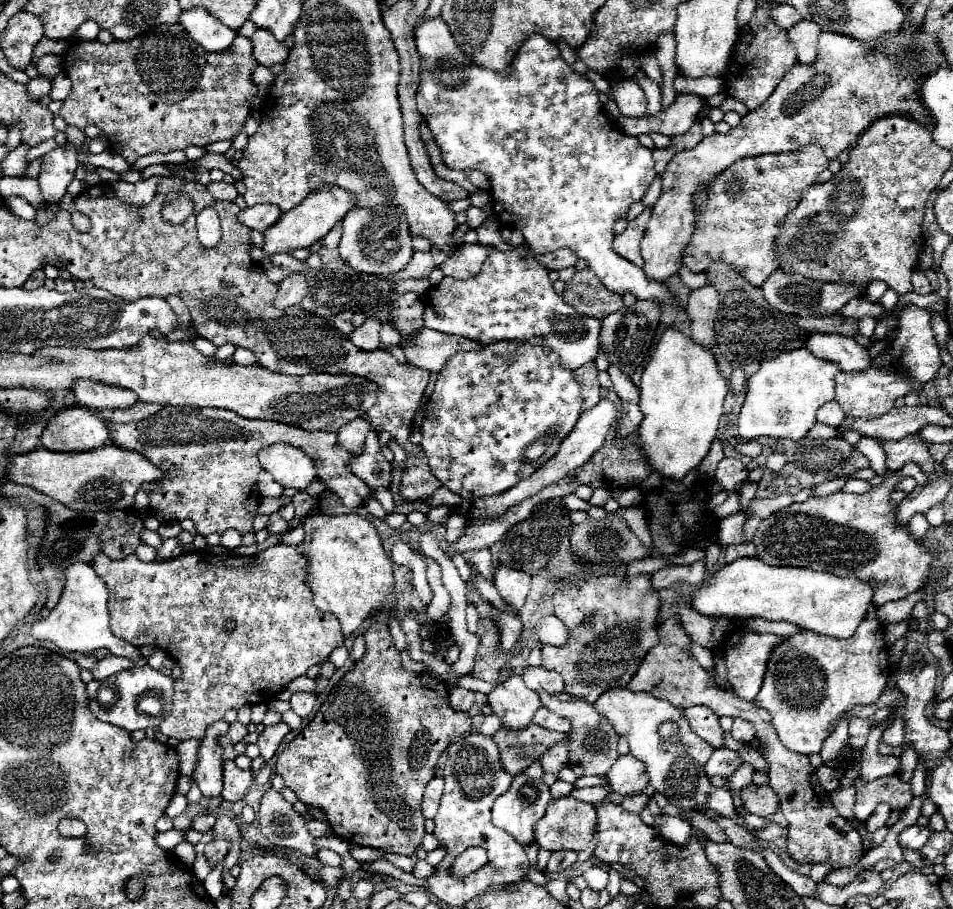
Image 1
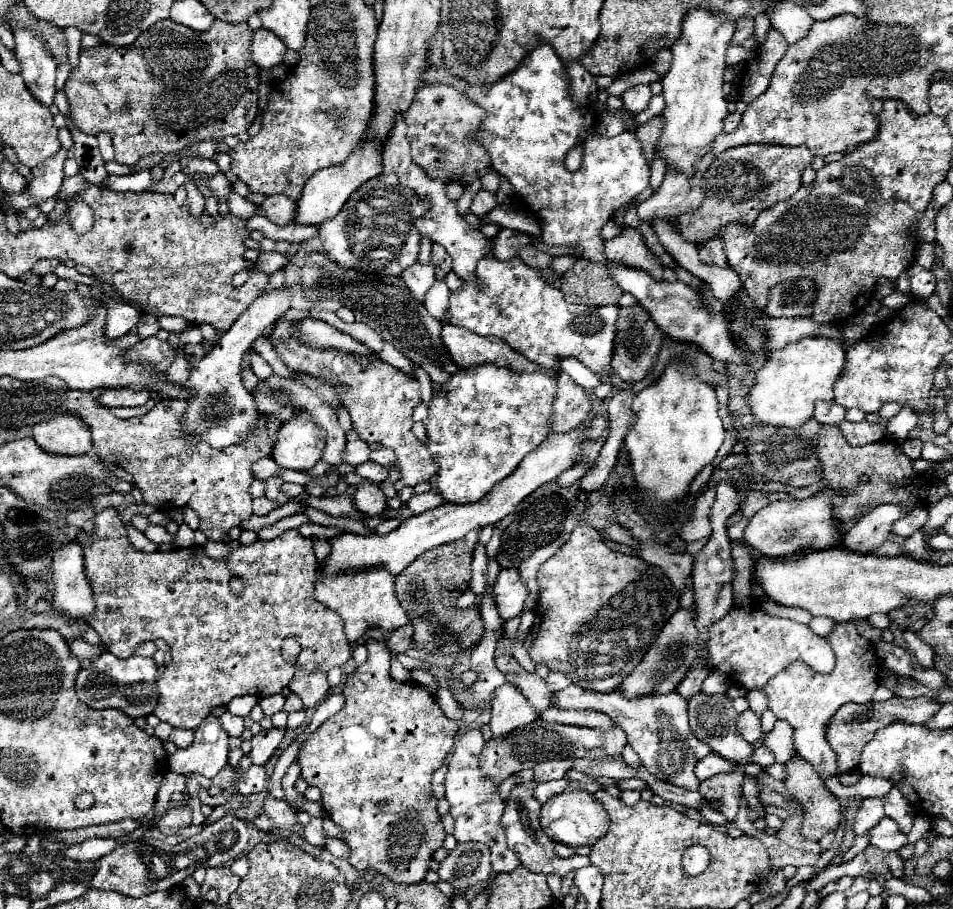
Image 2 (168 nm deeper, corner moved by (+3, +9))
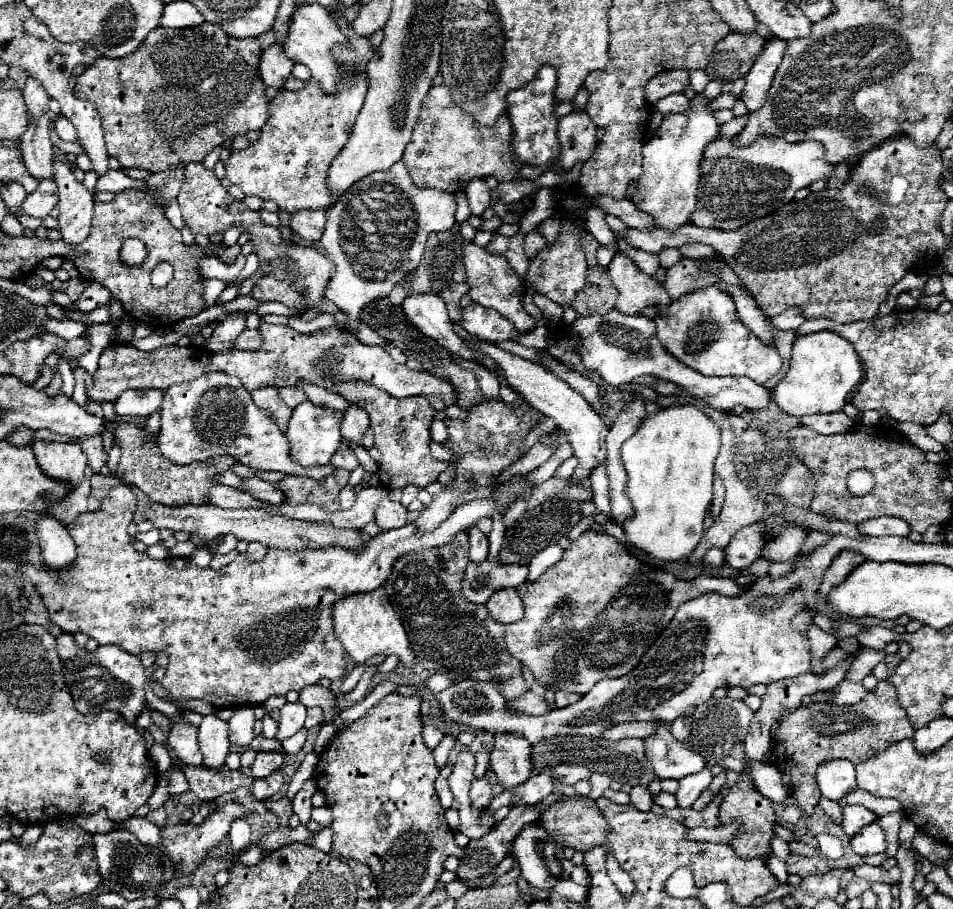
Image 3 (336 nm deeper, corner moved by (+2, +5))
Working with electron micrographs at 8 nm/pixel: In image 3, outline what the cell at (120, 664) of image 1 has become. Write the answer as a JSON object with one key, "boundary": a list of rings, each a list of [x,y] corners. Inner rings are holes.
{"boundary":[[[60,634],[60,636],[56,638],[56,652],[58,652],[58,656],[60,656],[62,660],[74,658],[74,656],[78,654],[78,646],[74,644],[74,636],[70,636],[70,634]]]}

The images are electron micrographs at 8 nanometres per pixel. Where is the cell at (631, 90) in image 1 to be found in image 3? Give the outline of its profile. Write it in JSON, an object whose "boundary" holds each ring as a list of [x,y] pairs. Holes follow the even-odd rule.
{"boundary":[[[686,70],[662,72],[646,84],[646,100],[650,104],[656,104],[660,98],[664,98],[668,94],[684,94],[688,86],[690,86],[690,82],[688,82]]]}

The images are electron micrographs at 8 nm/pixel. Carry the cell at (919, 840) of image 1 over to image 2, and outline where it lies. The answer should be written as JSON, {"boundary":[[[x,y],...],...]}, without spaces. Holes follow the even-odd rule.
{"boundary":[[[883,818],[873,830],[871,830],[871,846],[877,846],[881,850],[899,850],[907,844],[907,834],[901,834],[901,830],[897,828],[897,822],[893,822],[891,818]]]}

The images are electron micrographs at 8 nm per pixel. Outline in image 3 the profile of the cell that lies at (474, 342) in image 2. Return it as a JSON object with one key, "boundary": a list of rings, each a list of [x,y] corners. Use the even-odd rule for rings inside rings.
{"boundary":[[[470,342],[470,346],[486,356],[490,356],[494,362],[496,362],[496,368],[498,372],[508,380],[508,384],[520,392],[524,396],[524,400],[536,408],[538,412],[542,412],[544,416],[550,416],[554,418],[556,426],[560,426],[570,442],[572,442],[572,448],[574,448],[574,456],[578,456],[578,468],[574,470],[574,478],[576,480],[586,480],[590,476],[590,472],[606,460],[606,434],[608,434],[608,426],[604,424],[604,420],[592,410],[592,406],[578,394],[574,392],[566,382],[562,382],[560,378],[556,378],[552,372],[548,372],[546,368],[542,368],[540,364],[536,362],[530,362],[530,360],[524,360],[520,356],[514,356],[494,344],[474,344]]]}

